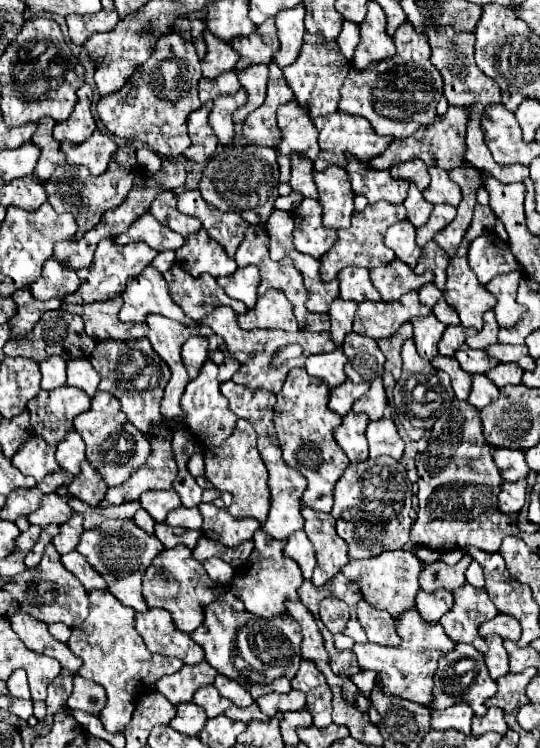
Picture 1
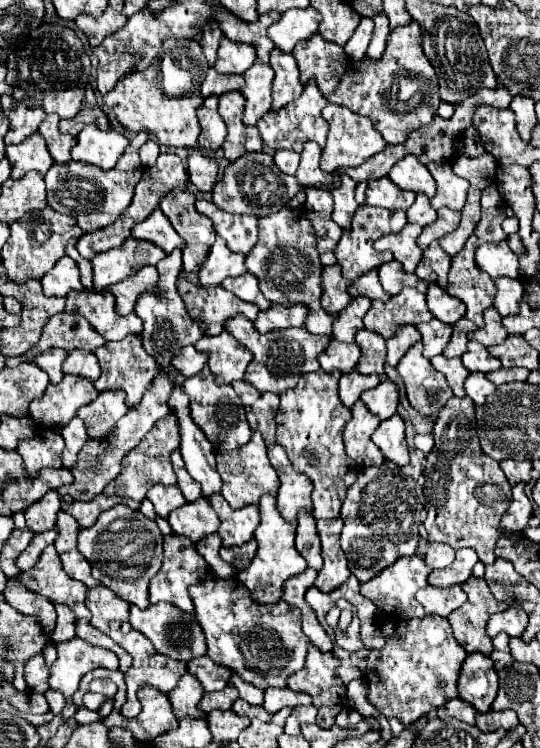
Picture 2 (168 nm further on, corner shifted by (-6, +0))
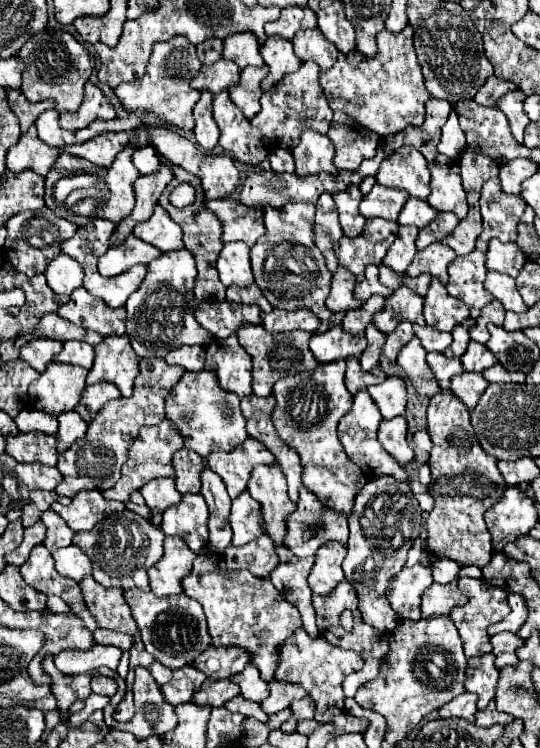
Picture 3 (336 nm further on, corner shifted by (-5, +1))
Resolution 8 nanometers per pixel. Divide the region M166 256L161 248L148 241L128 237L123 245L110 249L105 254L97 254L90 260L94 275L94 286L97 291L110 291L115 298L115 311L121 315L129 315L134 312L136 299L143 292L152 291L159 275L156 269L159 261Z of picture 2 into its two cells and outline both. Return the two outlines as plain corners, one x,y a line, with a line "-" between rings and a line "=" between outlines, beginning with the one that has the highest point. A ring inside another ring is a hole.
128,237
123,245
97,254
90,260
97,291
128,279
145,266
157,266
166,256
161,248
148,241
=
145,266
136,271
130,278
106,288
115,298
115,311
121,315
134,312
136,299
143,292
152,291
159,275
156,266

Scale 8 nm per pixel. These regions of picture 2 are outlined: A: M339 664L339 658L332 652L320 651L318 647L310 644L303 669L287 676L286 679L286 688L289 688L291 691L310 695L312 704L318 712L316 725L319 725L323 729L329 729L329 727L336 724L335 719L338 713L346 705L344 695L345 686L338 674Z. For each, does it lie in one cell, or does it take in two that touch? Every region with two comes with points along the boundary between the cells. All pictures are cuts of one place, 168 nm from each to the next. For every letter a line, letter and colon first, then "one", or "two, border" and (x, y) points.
A: one

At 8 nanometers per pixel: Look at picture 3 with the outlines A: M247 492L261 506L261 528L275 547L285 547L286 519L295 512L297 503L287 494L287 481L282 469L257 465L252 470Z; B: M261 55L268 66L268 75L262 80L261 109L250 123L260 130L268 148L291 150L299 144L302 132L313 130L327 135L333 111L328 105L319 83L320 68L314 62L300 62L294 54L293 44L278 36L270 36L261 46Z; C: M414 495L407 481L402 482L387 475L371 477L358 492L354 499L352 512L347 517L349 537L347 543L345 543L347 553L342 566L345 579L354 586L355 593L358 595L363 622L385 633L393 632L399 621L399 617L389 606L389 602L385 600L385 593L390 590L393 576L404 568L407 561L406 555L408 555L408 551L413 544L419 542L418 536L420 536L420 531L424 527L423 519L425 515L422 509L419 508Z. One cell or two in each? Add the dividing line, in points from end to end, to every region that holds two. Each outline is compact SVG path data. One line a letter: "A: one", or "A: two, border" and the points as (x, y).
A: one
B: two, border (302, 63), (293, 72), (288, 73), (272, 89), (263, 92)
C: one

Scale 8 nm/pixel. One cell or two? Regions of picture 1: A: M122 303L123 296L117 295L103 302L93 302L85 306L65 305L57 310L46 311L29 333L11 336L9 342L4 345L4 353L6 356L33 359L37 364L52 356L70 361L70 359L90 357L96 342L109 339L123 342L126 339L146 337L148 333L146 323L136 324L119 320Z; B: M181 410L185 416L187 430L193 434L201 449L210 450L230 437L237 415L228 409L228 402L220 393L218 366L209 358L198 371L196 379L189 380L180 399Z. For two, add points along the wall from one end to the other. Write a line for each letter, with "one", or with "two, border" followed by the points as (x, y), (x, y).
A: two, border (64, 307), (69, 311), (77, 313), (82, 318), (83, 330), (95, 342)
B: one

